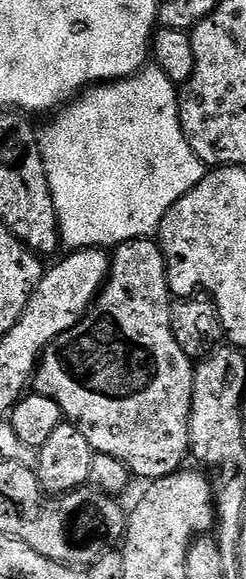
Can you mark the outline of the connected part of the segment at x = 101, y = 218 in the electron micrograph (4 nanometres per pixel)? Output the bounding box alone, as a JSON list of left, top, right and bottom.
[39,67,206,251]

